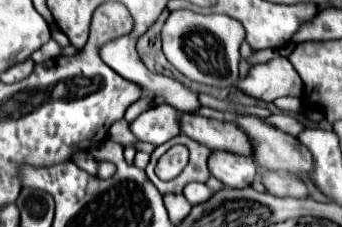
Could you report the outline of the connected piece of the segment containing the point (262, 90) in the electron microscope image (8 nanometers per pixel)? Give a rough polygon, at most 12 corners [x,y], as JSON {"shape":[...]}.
{"shape":[[285,57],[259,63],[237,83],[249,97],[301,97],[303,81]]}

